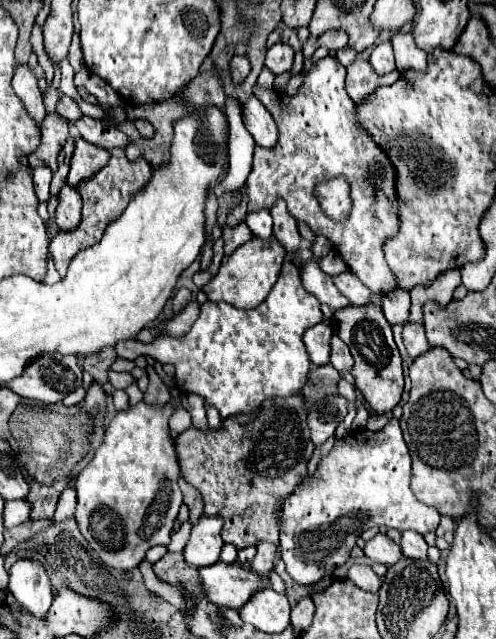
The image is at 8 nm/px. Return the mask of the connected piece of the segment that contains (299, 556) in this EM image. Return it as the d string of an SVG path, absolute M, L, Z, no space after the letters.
M389 419L389 423L377 433L361 429L361 431L351 431L343 439L339 439L335 447L329 451L329 455L321 459L315 475L311 475L311 479L303 487L299 487L293 495L289 495L283 503L279 551L289 577L299 585L317 583L323 575L329 575L335 567L343 565L349 559L349 551L357 545L357 537L369 527L387 527L397 531L415 529L421 535L437 531L441 517L439 511L421 503L413 495L409 483L411 483L411 455L401 437L397 419Z

